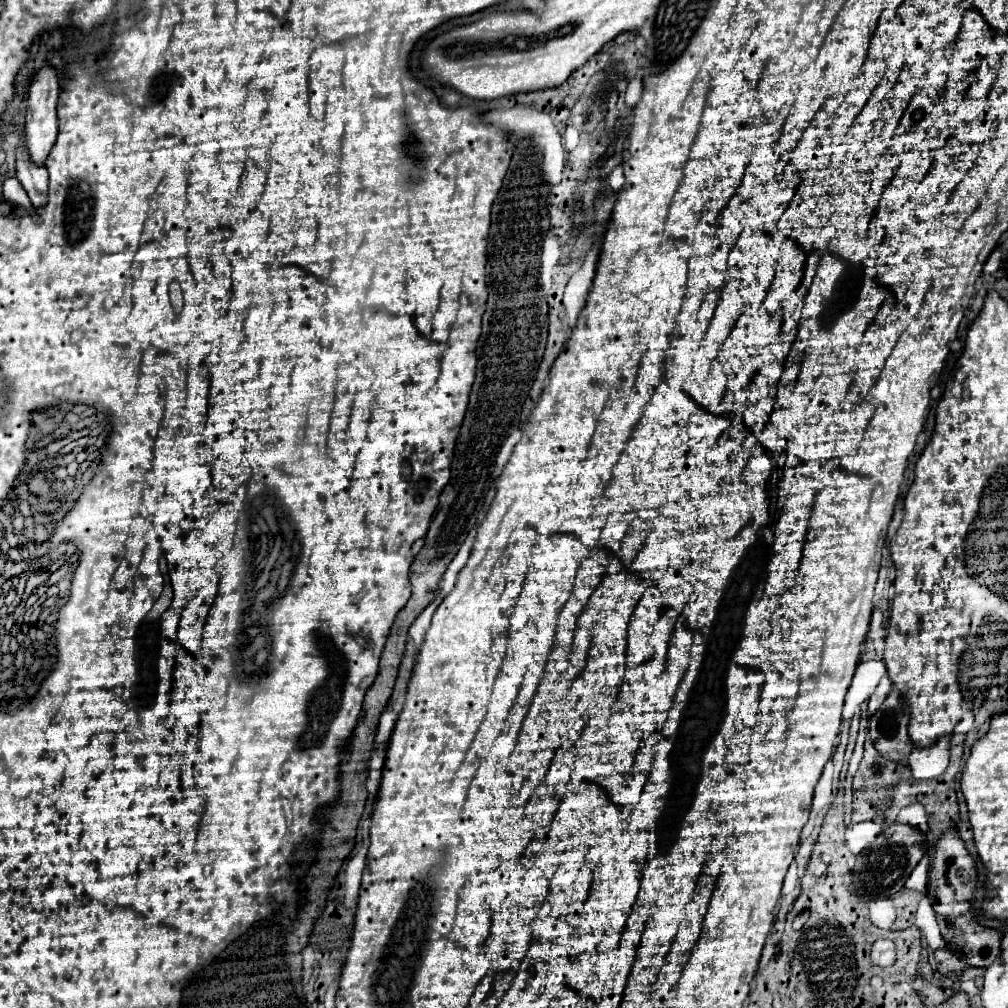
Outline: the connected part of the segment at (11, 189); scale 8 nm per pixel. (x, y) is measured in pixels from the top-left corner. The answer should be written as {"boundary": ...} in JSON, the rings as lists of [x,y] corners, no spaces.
{"boundary":[[[8,178],[4,182],[4,198],[6,198],[6,202],[14,202],[14,204],[24,206],[34,216],[34,208],[32,208],[32,204],[28,200],[28,194],[24,192],[22,184],[16,178]]]}

